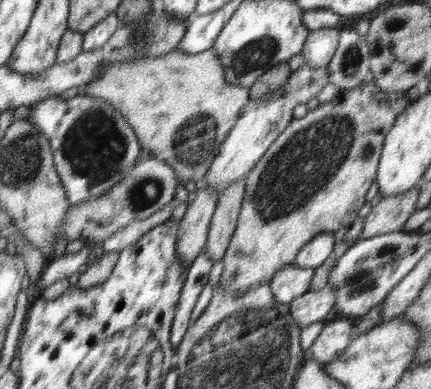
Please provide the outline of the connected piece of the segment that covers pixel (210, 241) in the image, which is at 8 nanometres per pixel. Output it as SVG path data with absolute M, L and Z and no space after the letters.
M245 180L235 181L219 196L205 244L205 255L212 258L213 263L223 258L235 231L246 192Z

